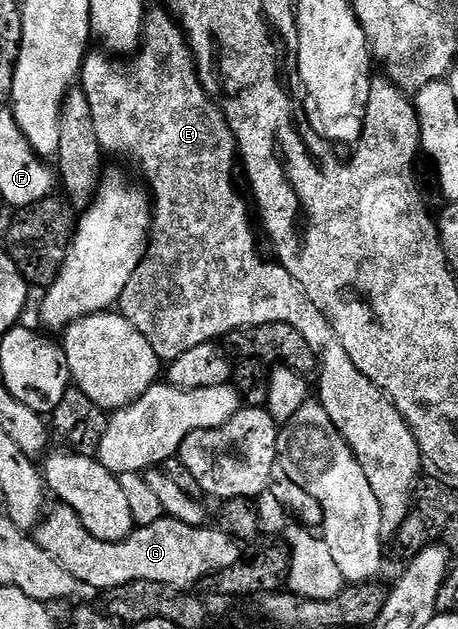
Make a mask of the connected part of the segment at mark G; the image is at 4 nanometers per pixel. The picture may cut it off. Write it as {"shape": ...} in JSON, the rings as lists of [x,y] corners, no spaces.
{"shape":[[[56,503],[54,507],[52,512],[50,509],[44,515],[39,527],[34,529],[33,538],[41,546],[41,550],[45,550],[45,554],[52,556],[61,566],[65,566],[65,570],[69,570],[69,574],[73,574],[73,578],[80,585],[88,584],[91,588],[106,590],[125,586],[129,582],[144,580],[145,582],[167,583],[175,588],[187,590],[191,588],[190,584],[195,584],[206,576],[207,579],[214,577],[215,573],[233,566],[241,558],[240,541],[233,539],[229,534],[220,532],[215,526],[194,528],[185,526],[185,522],[180,520],[164,518],[144,528],[136,527],[130,536],[114,544],[105,542],[101,538],[93,538],[93,534],[85,530],[79,515],[67,504]]]}

